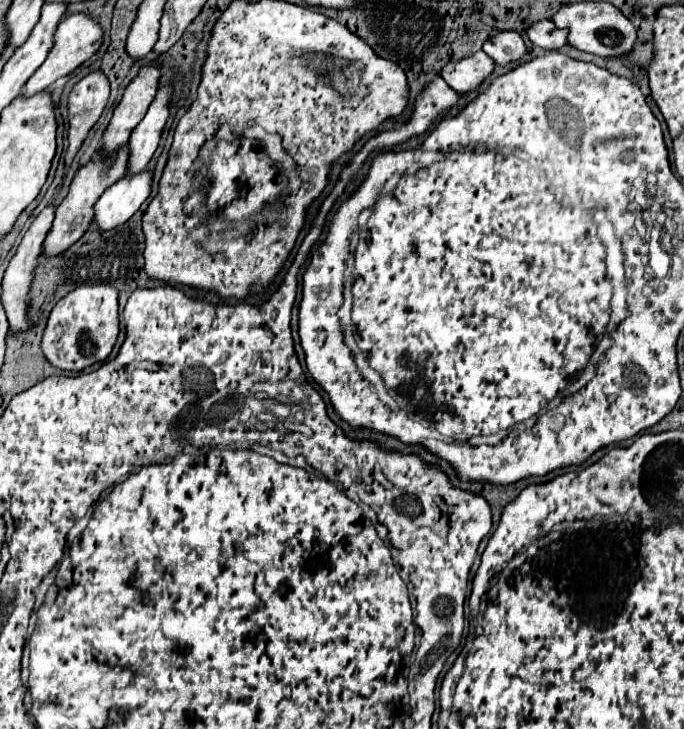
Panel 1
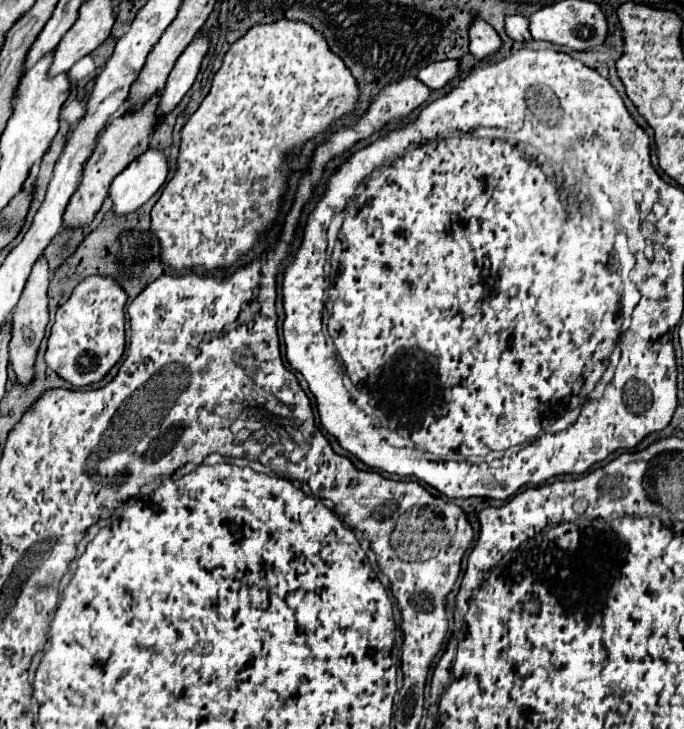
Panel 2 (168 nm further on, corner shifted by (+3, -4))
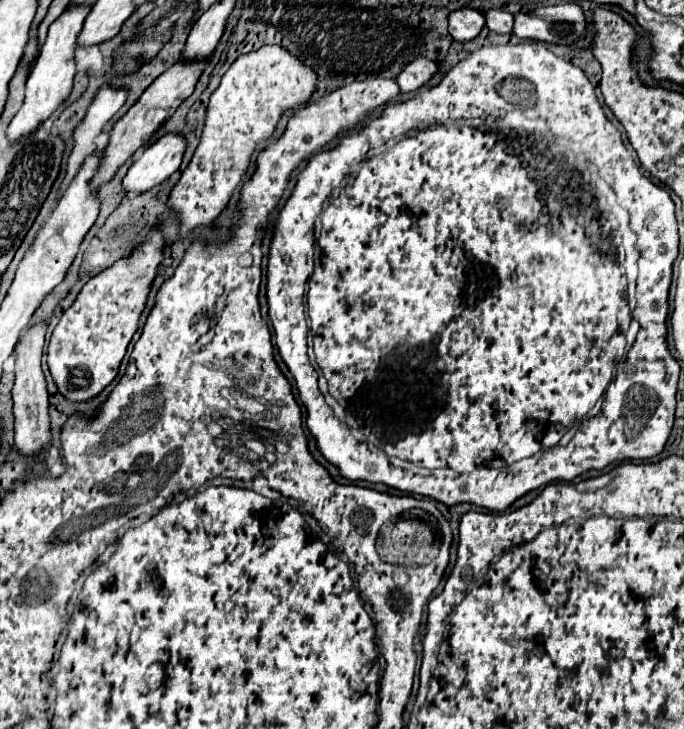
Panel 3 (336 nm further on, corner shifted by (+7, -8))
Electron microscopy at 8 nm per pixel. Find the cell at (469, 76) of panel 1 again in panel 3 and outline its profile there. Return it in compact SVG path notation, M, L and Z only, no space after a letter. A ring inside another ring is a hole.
M417 57L417 61L411 61L409 65L405 65L405 69L399 73L399 77L395 79L401 91L417 91L421 89L437 71L437 63L425 59L425 57Z

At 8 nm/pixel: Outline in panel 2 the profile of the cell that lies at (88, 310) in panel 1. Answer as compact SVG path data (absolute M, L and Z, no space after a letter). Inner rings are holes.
M87 277L71 297L57 309L55 323L47 341L45 363L75 387L101 381L119 361L125 347L125 307L127 295L113 277Z

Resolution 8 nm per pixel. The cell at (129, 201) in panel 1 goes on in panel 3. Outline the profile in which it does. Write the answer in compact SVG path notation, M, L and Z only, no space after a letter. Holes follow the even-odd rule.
M167 133L153 145L149 145L143 155L129 167L123 187L125 191L143 193L153 189L171 177L183 159L185 153L185 137L181 133Z

